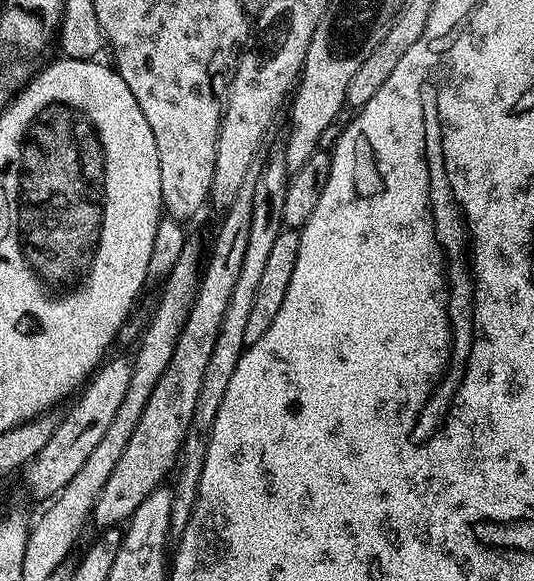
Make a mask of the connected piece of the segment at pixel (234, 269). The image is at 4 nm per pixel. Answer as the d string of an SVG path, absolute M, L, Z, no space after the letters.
M254 182L241 185L241 193L237 193L233 205L222 212L223 221L215 235L211 256L208 259L206 256L205 266L199 276L199 288L195 291L195 303L189 309L181 337L177 337L177 349L173 349L173 357L165 373L161 373L161 381L153 385L153 393L149 393L149 401L145 401L145 410L141 412L141 421L137 421L137 429L133 429L133 437L129 437L125 453L121 453L113 473L109 473L109 481L105 481L101 497L97 497L90 522L100 523L100 528L126 524L137 505L141 505L149 493L164 486L166 479L163 478L172 474L180 458L187 430L193 421L193 409L197 409L197 393L201 393L205 368L213 353L217 333L221 331L221 320L225 317L229 297L241 273L242 258L245 257L249 228L253 221L254 193Z

